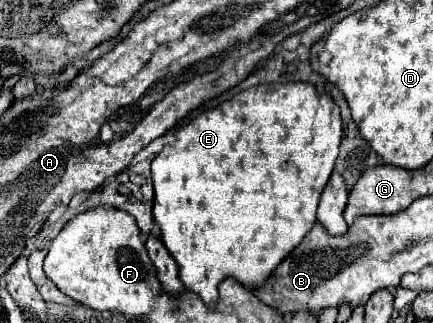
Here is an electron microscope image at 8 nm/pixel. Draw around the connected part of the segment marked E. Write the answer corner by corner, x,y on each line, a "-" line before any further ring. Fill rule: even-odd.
307,82
251,86
251,88
235,94
227,102
201,112
197,118
193,118
191,122
181,126
175,132
175,142
165,144
163,150
155,156
155,160
151,164
151,172
153,172
153,188
155,188
153,216
161,228
161,240
171,250
173,258
179,262
179,276
181,276
185,288
199,294
207,306
215,306
217,304
217,286
227,276
239,280
241,284
247,284
249,288
263,284
263,280
267,280
271,276
275,266
279,266
279,262
303,240
303,236
315,224
317,204
319,204
321,192
333,172
333,166
335,166
335,160
339,154
341,134
343,134
343,122
341,122
339,106
333,102
333,98
329,94
319,94
317,88

